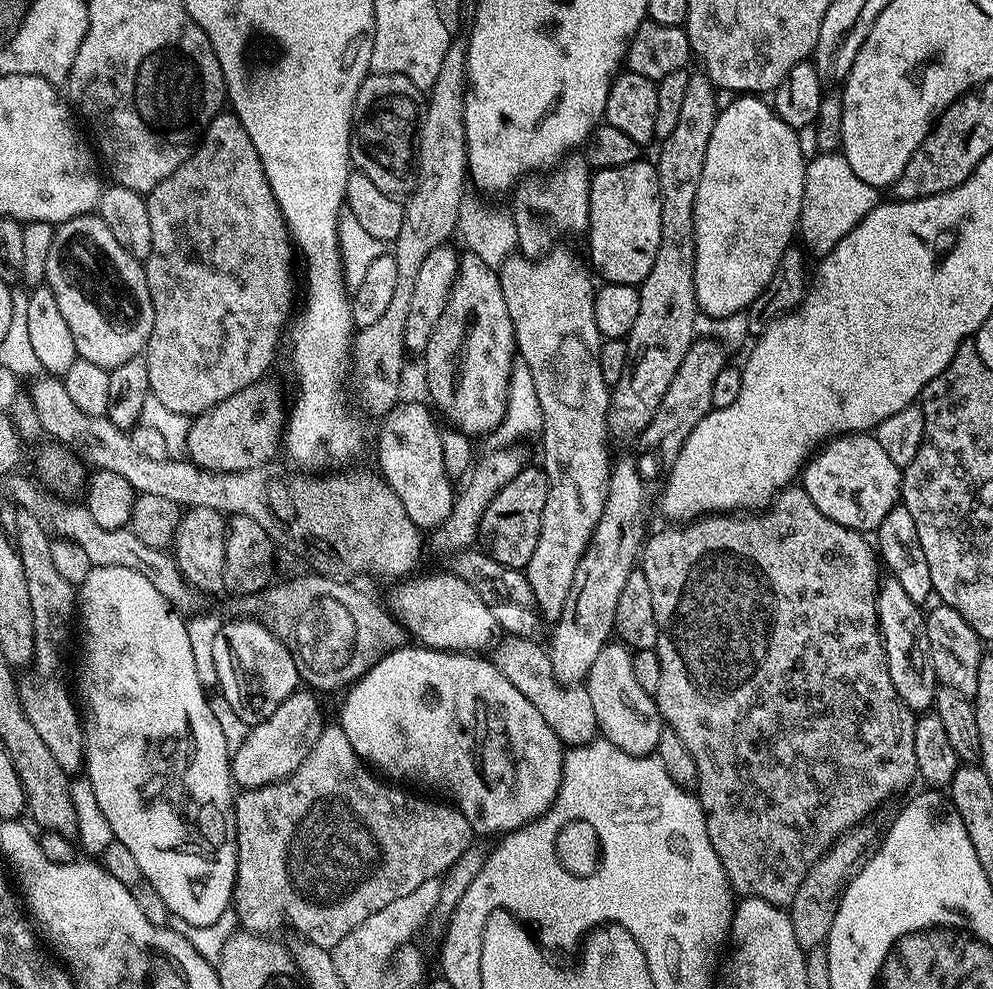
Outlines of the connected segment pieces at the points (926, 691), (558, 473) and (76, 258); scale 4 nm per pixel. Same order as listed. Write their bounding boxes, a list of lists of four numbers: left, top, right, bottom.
[[876,578,938,714],[498,250,610,622],[44,214,154,370]]

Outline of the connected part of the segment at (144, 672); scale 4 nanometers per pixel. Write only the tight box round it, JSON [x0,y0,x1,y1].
[75,566,236,926]

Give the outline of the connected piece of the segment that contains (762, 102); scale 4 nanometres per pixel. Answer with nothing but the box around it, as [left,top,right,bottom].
[694,94,808,317]

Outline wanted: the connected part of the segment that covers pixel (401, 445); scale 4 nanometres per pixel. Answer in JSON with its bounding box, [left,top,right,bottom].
[376,403,454,530]

